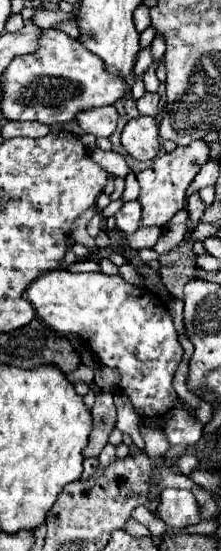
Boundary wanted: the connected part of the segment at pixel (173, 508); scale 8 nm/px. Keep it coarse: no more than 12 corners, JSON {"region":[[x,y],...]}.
{"region":[[162,490],[158,518],[174,530],[202,522],[190,490]]}

